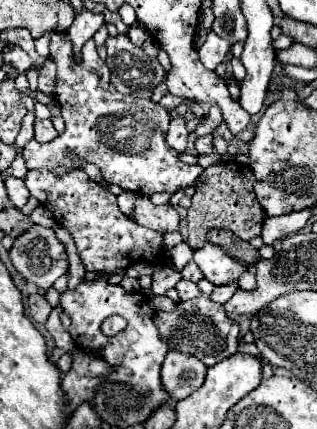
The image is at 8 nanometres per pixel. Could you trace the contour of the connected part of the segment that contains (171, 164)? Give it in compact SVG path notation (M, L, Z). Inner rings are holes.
M56 32L50 36L50 58L56 62L54 98L62 108L66 128L48 144L30 140L22 150L26 168L76 170L82 168L82 162L90 162L100 168L106 182L146 196L154 192L174 194L180 188L196 186L204 168L200 164L180 162L176 150L172 150L164 140L170 114L152 100L118 94L110 84L108 66L100 62L102 58L96 54L94 40L88 40L80 54L80 58L74 56L72 42L66 34Z

